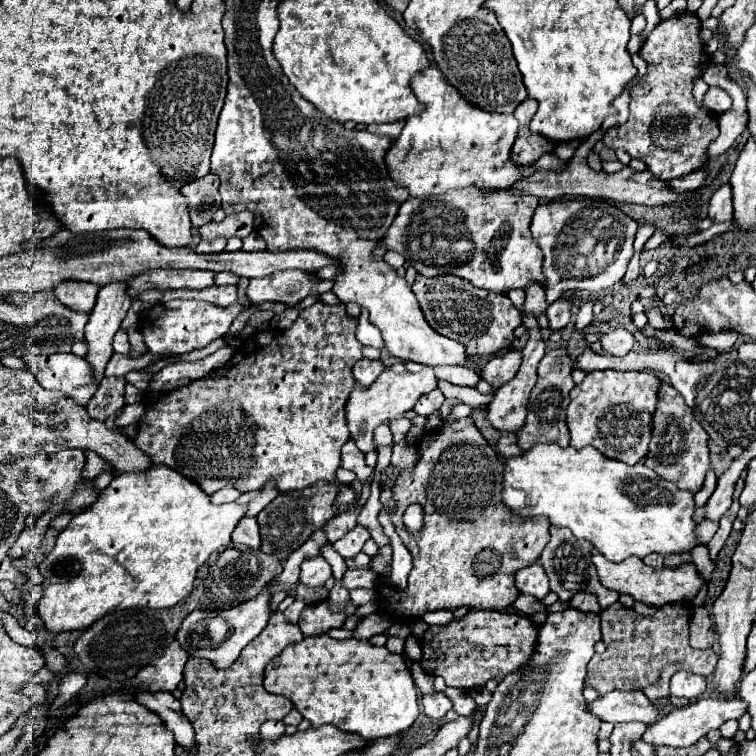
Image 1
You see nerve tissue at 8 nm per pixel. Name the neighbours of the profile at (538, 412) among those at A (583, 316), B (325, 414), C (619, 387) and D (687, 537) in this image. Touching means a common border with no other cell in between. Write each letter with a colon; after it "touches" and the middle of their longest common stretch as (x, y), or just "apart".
A: apart
B: apart
C: touches (565, 415)
D: touches (546, 443)

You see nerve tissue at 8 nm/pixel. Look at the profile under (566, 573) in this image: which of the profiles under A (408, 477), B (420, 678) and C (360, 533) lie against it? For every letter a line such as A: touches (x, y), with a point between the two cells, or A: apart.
A: touches (546, 543)
B: apart
C: apart

